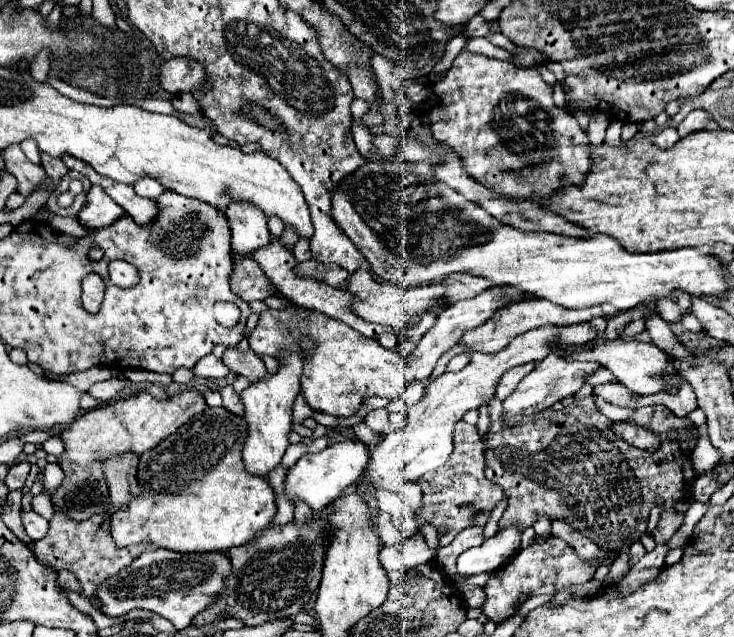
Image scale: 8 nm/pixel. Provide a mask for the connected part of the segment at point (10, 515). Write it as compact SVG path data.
M22 488L22 490L12 490L12 492L8 494L6 508L4 508L4 512L2 512L2 520L4 520L4 524L6 524L24 544L28 544L28 542L32 542L32 540L26 536L26 532L24 532L24 528L22 528L22 518L20 518L20 514L22 514L20 502L22 502L22 494L24 494L24 492L26 492L26 488Z

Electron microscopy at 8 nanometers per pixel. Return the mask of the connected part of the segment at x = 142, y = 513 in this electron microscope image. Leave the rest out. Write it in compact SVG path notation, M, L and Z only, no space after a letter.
M222 406L220 408L206 408L204 412L200 412L200 416L194 416L186 424L182 424L178 428L178 432L174 432L172 436L162 440L156 448L152 448L150 452L144 452L140 456L140 466L138 466L138 484L140 484L142 494L138 498L134 498L126 510L120 510L112 516L112 538L114 538L114 542L120 548L122 546L132 546L132 544L138 544L138 542L152 542L158 548L176 550L176 552L230 550L232 546L242 546L244 542L250 542L256 536L256 532L264 530L272 522L272 518L276 514L276 494L274 494L274 488L270 486L270 482L264 476L250 476L250 472L246 472L246 468L242 464L242 444L246 440L246 430L248 430L248 424L246 424L244 416L236 416Z

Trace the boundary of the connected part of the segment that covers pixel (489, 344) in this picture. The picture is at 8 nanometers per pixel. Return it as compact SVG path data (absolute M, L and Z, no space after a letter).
M530 296L530 298L524 300L524 302L510 304L508 308L496 312L484 326L480 326L480 328L476 328L476 330L464 334L460 342L472 346L472 350L498 352L498 350L502 350L514 336L518 336L518 334L522 334L522 332L528 332L528 330L532 330L532 328L536 328L536 326L546 326L546 324L566 326L566 324L574 324L574 322L588 322L588 320L592 320L594 316L602 316L602 308L600 308L600 306L586 308L586 310L570 310L570 308L556 306L556 304L548 302L548 300Z

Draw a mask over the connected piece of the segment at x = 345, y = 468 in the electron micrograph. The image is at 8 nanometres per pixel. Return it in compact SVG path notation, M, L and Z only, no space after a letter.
M346 440L326 446L322 452L304 454L290 470L284 482L284 494L294 504L294 500L302 500L310 506L312 514L318 514L336 500L346 486L352 486L360 480L362 472L368 464L368 446L362 440Z

